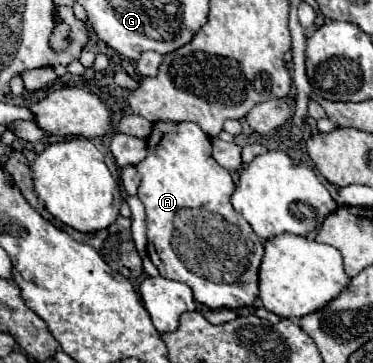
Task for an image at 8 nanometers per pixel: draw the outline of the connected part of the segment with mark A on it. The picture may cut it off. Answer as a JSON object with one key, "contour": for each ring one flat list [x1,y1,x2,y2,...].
{"contour":[[194,122,154,124,148,138,148,156,136,168,142,178,138,198,146,208,146,252,152,264,160,270,160,276,188,284,194,292,194,300,212,310,238,310,254,306,258,298,258,270,264,256,264,246,250,224,234,212,230,204,234,180,230,172,212,158,210,138,200,130,200,126]]}

